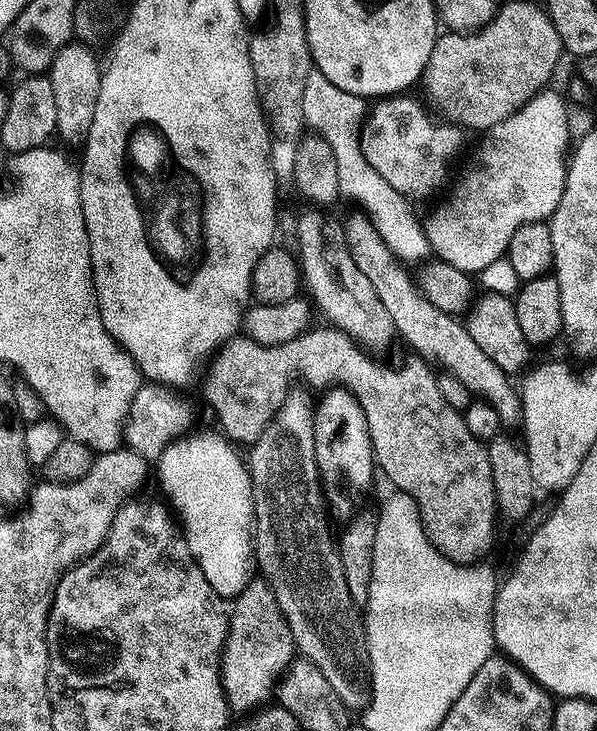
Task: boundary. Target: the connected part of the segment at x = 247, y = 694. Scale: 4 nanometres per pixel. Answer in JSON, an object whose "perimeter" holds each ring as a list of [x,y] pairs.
{"perimeter":[[[249,579],[248,585],[231,601],[228,613],[228,637],[220,658],[220,681],[224,697],[233,713],[248,714],[273,699],[278,681],[297,655],[290,626],[274,598],[267,580]]]}

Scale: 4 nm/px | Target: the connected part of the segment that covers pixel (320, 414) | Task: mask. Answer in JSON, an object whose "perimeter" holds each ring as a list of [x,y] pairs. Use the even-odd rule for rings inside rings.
{"perimeter":[[[332,386],[315,405],[314,418],[314,448],[318,458],[321,483],[330,501],[331,507],[344,508],[368,483],[374,472],[374,457],[372,455],[372,439],[366,422],[366,414],[357,402],[353,392],[347,387]]]}

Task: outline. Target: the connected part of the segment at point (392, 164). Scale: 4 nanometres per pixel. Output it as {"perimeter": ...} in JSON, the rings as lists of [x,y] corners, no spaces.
{"perimeter":[[[408,94],[381,99],[377,103],[380,105],[369,111],[361,132],[361,143],[370,164],[392,186],[413,201],[445,187],[449,179],[448,167],[451,166],[465,135],[451,122],[432,120],[433,113],[419,99],[417,100],[411,100]]]}

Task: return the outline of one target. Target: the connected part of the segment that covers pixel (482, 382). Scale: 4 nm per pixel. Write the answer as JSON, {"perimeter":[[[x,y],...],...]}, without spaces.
{"perimeter":[[[355,214],[349,220],[343,221],[345,240],[348,243],[350,254],[358,269],[366,274],[378,296],[382,298],[382,304],[394,318],[394,324],[399,337],[405,340],[413,348],[415,355],[429,365],[436,366],[440,363],[441,369],[447,370],[451,376],[458,378],[462,386],[466,386],[473,397],[479,398],[483,403],[494,406],[498,410],[498,418],[501,425],[519,425],[522,420],[520,408],[520,394],[513,377],[504,372],[502,366],[494,362],[494,358],[482,350],[482,346],[474,342],[474,338],[468,333],[467,327],[460,324],[451,312],[438,310],[434,302],[430,302],[416,287],[416,281],[398,263],[396,255],[386,246],[382,234],[374,230],[374,226],[368,221],[367,216]]]}

